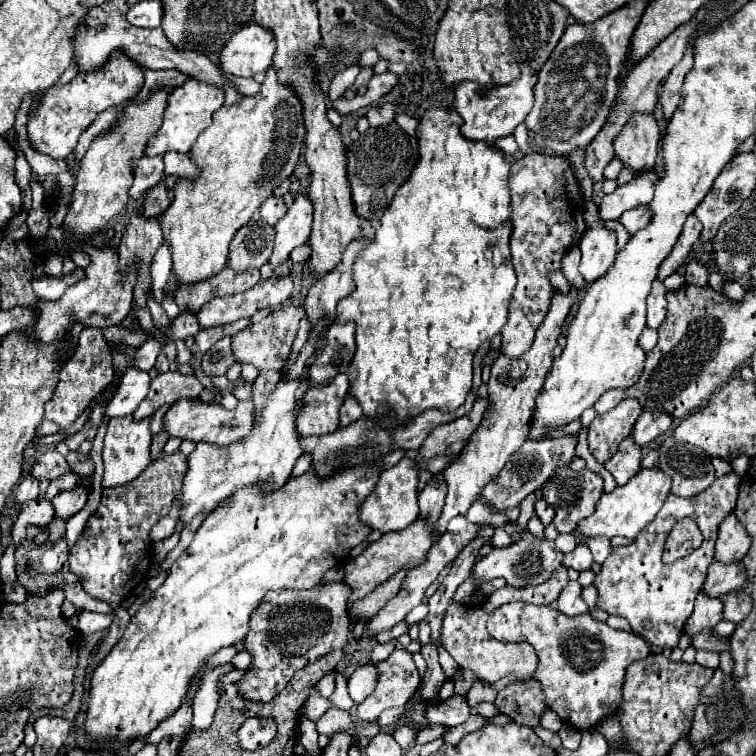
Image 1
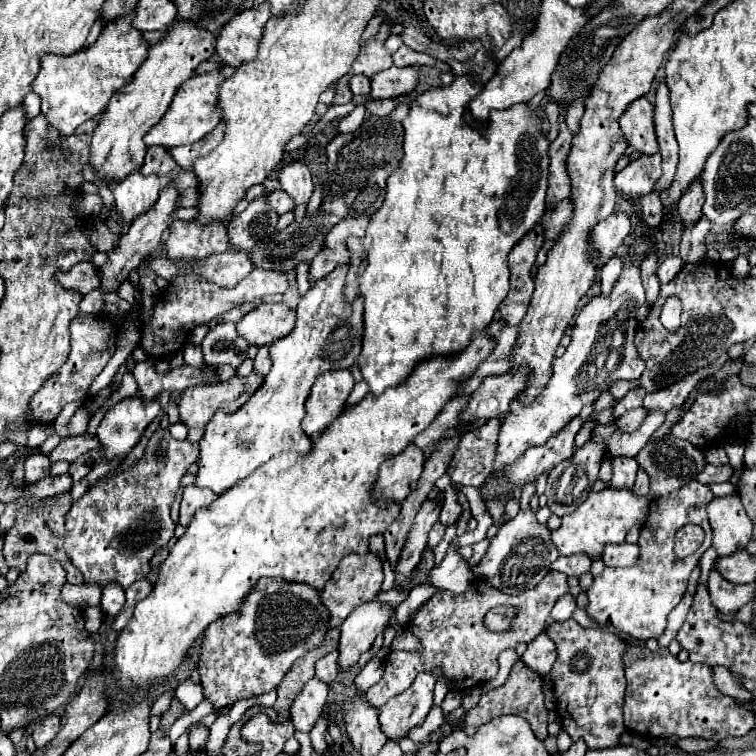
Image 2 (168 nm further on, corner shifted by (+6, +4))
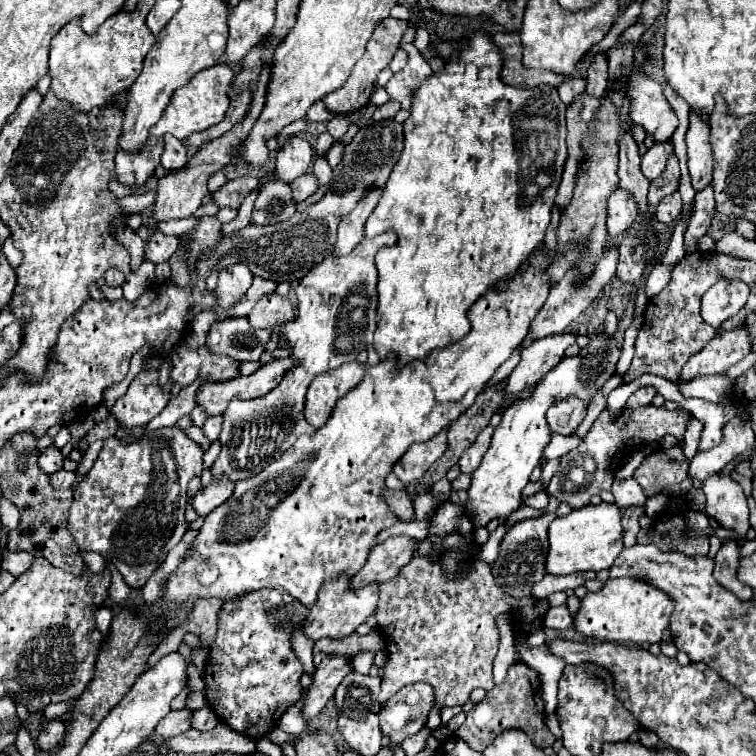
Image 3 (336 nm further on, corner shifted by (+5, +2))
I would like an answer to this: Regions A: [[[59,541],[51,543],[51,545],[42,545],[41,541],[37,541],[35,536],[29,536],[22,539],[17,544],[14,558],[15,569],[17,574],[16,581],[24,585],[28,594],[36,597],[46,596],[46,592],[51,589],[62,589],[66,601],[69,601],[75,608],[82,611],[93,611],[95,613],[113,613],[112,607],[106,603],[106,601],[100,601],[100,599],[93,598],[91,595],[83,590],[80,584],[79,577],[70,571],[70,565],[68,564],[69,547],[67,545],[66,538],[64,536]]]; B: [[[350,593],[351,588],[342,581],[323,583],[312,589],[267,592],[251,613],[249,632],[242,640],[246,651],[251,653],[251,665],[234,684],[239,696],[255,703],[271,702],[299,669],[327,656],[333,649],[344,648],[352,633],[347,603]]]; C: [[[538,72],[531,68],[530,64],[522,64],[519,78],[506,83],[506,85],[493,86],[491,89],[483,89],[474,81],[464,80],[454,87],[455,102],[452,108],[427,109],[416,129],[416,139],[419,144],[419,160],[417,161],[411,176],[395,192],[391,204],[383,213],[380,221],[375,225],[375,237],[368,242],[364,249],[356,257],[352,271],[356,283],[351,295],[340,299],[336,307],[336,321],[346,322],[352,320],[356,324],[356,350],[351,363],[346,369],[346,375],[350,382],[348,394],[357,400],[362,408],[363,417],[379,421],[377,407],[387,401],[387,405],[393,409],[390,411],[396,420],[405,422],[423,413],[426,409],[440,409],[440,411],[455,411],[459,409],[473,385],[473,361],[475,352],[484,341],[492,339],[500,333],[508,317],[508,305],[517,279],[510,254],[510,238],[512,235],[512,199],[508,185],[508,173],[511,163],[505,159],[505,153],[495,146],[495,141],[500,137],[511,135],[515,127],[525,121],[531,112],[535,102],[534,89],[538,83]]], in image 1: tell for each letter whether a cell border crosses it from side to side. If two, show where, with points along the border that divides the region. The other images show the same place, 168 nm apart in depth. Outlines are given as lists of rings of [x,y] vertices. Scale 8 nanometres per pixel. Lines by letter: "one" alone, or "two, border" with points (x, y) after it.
A: one
B: one
C: two, border (450, 109), (454, 110), (460, 117), (461, 126), (459, 130), (465, 137), (494, 144)

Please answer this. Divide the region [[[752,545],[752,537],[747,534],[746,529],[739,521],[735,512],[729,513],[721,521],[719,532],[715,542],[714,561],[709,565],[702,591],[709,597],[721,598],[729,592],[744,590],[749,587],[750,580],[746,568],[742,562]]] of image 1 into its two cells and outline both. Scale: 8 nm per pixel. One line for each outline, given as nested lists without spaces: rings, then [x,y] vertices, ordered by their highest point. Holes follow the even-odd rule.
[[[735,512],[729,513],[721,521],[715,542],[714,560],[724,564],[742,561],[752,545],[752,537],[739,521]]]
[[[714,560],[709,565],[702,591],[706,596],[721,598],[729,592],[747,589],[749,584],[750,580],[742,561],[724,564]]]

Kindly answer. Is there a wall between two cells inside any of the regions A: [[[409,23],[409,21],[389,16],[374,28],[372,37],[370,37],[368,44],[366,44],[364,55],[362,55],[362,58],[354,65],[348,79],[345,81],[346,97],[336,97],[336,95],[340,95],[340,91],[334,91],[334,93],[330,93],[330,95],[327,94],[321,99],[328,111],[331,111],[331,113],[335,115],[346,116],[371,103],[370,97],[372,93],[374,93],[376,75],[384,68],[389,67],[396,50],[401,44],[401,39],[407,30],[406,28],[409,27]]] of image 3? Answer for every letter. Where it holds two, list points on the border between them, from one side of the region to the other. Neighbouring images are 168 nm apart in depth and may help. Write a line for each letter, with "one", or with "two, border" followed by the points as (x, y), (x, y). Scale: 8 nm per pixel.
A: one

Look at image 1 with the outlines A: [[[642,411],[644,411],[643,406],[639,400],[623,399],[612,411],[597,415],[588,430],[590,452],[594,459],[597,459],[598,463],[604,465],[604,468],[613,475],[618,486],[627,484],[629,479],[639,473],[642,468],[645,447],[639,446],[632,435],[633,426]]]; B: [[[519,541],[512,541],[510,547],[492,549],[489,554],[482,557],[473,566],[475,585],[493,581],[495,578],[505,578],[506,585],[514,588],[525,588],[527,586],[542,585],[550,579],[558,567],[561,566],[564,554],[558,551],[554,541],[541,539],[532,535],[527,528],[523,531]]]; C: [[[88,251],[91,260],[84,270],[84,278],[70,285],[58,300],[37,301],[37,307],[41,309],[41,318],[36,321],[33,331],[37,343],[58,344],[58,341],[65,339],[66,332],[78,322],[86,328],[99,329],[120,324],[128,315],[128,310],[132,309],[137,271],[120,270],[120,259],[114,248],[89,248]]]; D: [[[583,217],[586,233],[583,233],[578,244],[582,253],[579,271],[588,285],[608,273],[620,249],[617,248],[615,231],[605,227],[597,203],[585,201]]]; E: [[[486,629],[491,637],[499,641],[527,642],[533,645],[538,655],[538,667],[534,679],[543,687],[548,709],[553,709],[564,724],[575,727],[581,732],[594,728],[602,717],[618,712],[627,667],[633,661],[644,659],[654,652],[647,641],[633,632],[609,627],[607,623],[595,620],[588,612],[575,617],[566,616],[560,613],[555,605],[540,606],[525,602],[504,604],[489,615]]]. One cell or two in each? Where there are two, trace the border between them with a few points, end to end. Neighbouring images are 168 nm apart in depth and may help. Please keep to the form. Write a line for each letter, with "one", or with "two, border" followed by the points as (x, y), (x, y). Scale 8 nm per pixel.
A: two, border (631, 434), (621, 442), (620, 446), (604, 465)
B: one
C: one
D: one
E: one

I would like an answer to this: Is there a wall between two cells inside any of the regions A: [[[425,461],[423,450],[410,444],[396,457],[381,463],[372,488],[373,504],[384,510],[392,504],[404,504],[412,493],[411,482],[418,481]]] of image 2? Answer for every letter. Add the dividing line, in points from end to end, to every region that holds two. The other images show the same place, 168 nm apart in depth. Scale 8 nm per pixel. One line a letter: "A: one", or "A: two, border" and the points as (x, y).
A: one

